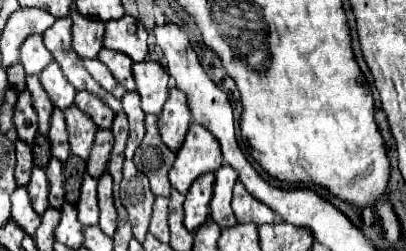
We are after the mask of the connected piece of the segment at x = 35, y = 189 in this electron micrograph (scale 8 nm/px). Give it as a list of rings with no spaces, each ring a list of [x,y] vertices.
[[[33,168],[33,174],[31,174],[31,182],[27,184],[27,190],[29,190],[29,198],[31,198],[31,204],[33,204],[33,210],[37,214],[43,214],[47,208],[49,208],[49,184],[47,184],[47,176],[43,172],[43,168]]]

